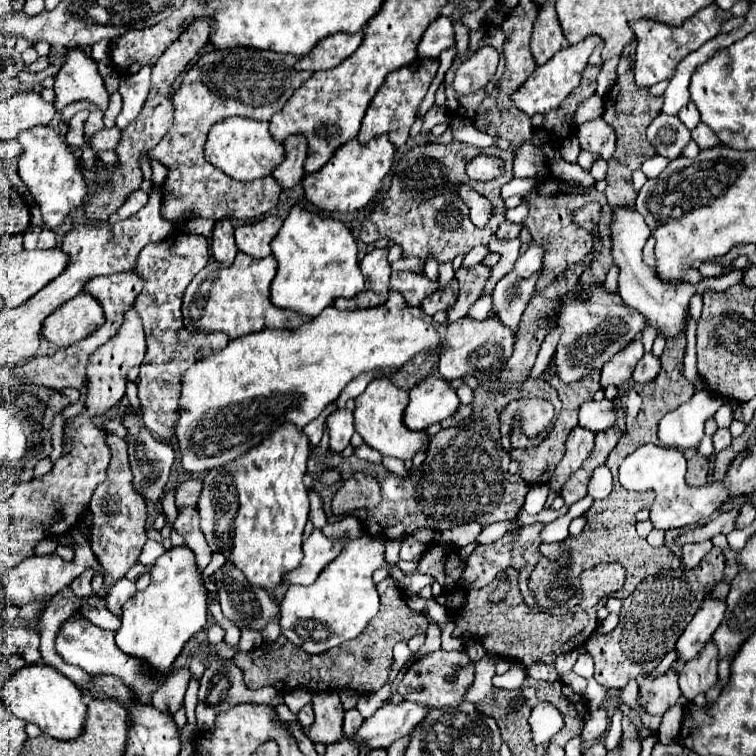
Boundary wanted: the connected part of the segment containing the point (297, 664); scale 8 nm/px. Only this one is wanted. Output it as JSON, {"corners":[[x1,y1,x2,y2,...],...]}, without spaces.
{"corners":[[391,577,383,579,377,585,379,597,381,597,381,609,373,621,365,627,365,633,361,637,347,641,345,645,339,645,337,649,329,649,321,655,307,655,301,647,287,641,283,635,279,635,273,643,263,643,255,647,253,651,239,651,235,653,233,661,237,667,245,673,245,683,249,689,261,689,265,685,273,685,279,691,295,689,295,687,309,687,313,689,351,689,359,695,375,693,383,687,387,681,389,667,393,663,393,647,399,641,409,641,413,635,425,634,431,619,423,617,421,613,411,611,405,603,405,593,395,585]]}

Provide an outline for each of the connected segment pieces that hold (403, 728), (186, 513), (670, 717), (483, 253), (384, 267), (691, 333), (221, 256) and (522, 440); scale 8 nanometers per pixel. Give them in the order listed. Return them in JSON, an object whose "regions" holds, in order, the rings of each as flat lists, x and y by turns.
{"regions":[[[403,701,401,705,387,703,379,711,375,711,369,719,365,719,361,723,361,729,357,729,357,733,353,733,353,737,347,739,353,741,359,749,363,745,369,749,387,747,393,741,409,735,427,713,429,713,427,707,409,701]],[[195,507,181,509,181,511,179,511,177,521,175,521,175,531,177,531,179,535,183,535,187,547,195,553,199,571,203,571,203,569,209,565,213,551,207,547,205,535,203,535,201,529,199,529,199,513,197,513]],[[681,697,681,699,677,701,677,705,663,715,661,725,657,732,660,743,669,744,676,740,679,735,683,707,685,707,685,699]],[[479,245,479,247,475,247,471,253,467,253,465,261,462,262,462,266,473,267,473,265,481,263,481,259,483,259,483,257,487,257,487,253,489,253,487,245]],[[375,249,361,259,361,273,365,277,365,291,353,299,337,299,337,309,369,309,383,305,390,290,391,265,385,259,385,249]],[[690,317,687,321,686,330,685,377,687,377,691,383,695,383,695,381,699,379,696,360,696,329,697,324,695,320]],[[229,219,215,221,213,233,211,233,211,253,213,253,215,261,219,261,227,267,233,263,233,259,237,255,237,245,233,239,233,225]],[[515,417,513,422,513,430,511,434,511,443,513,448,523,449,530,446,537,446,541,443,541,439,544,437,541,436,531,439,523,434,519,428,515,429,515,427,520,427,519,417]]]}

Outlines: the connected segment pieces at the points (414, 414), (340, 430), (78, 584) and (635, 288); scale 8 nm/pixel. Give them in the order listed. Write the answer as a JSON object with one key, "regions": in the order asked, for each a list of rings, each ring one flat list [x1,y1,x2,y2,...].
{"regions":[[[429,375,409,391,409,405,405,407,403,421,407,429,421,431,451,417,457,407,459,397,449,387,449,383,435,375]],[[337,409,325,419,325,425,329,429,329,449,335,453,341,453,349,445,351,435,355,433,353,413,347,409]],[[89,569,72,581,71,588,78,598,88,599,90,596,92,596,93,592,91,580,93,576,94,571,91,571,91,569]],[[613,207,613,219,609,223,611,231,611,255,613,265,619,269,619,281,617,281,617,293,623,299,625,305,633,307,637,313,645,309,645,323,649,327,655,327,657,335,665,339,673,339,685,333,685,319,687,319,687,307,693,293,703,293,707,289,727,289,735,283,743,281,741,269,729,271,723,277,707,277,699,283,667,283,657,277,657,273,643,263,641,251,651,235,649,227,645,225,641,213,635,207]]]}

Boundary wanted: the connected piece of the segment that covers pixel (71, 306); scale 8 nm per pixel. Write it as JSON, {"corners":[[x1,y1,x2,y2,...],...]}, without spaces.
{"corners":[[79,293,43,321,43,337,57,347,69,347,97,331,103,323,103,309,97,299]]}

